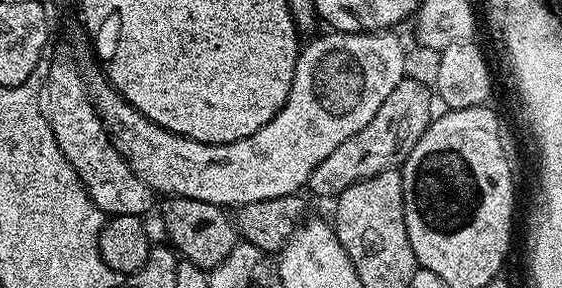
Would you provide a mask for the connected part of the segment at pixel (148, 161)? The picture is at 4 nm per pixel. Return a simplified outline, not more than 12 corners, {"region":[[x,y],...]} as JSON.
{"region":[[394,31],[302,45],[285,106],[206,144],[89,91],[152,192],[294,196],[397,90]]}

